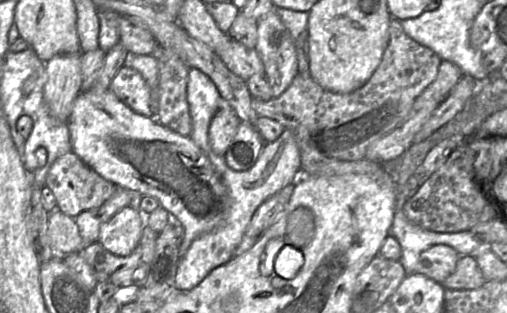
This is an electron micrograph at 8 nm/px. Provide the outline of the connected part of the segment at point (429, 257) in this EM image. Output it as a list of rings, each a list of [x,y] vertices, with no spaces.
[[[434,244],[420,254],[414,273],[423,274],[441,284],[455,270],[459,257],[453,247]]]

